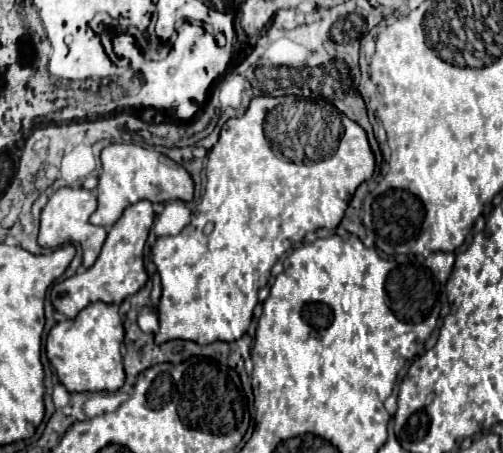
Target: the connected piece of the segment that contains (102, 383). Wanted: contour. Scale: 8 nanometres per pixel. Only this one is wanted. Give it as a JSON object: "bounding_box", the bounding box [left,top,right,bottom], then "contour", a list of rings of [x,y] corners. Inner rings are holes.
{"bounding_box":[46,303,124,393],"contour":[[[96,303],[80,311],[74,319],[56,323],[46,339],[46,355],[54,365],[60,383],[70,391],[108,391],[114,393],[124,385],[124,367],[120,345],[124,341],[124,323],[118,305]]]}

